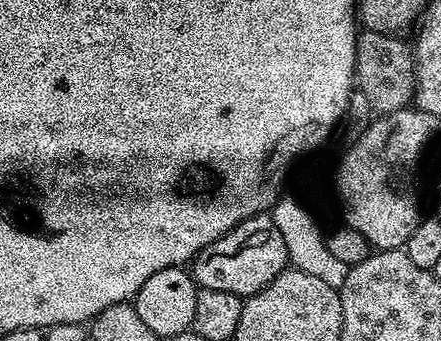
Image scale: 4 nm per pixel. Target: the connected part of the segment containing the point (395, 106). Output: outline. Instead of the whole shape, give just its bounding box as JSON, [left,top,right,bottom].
[354,29,416,115]

